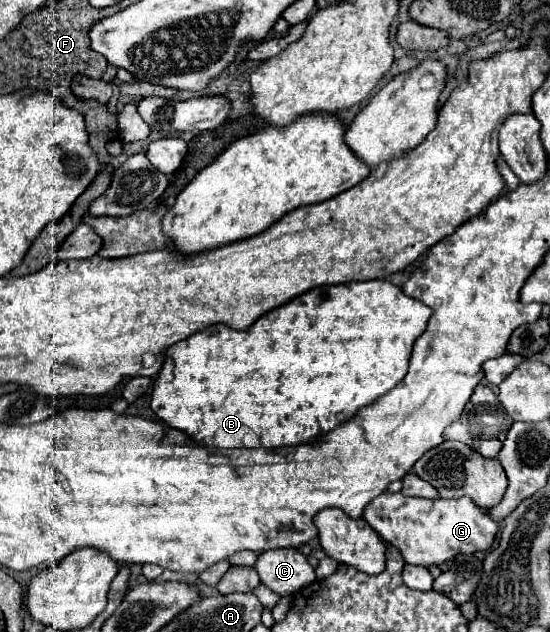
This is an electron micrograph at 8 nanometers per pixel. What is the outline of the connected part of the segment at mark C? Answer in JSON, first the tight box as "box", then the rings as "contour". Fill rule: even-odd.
{"box":[254,549,316,597],"contour":[[[298,549],[264,551],[254,567],[262,583],[282,597],[308,587],[316,579],[312,565]]]}

